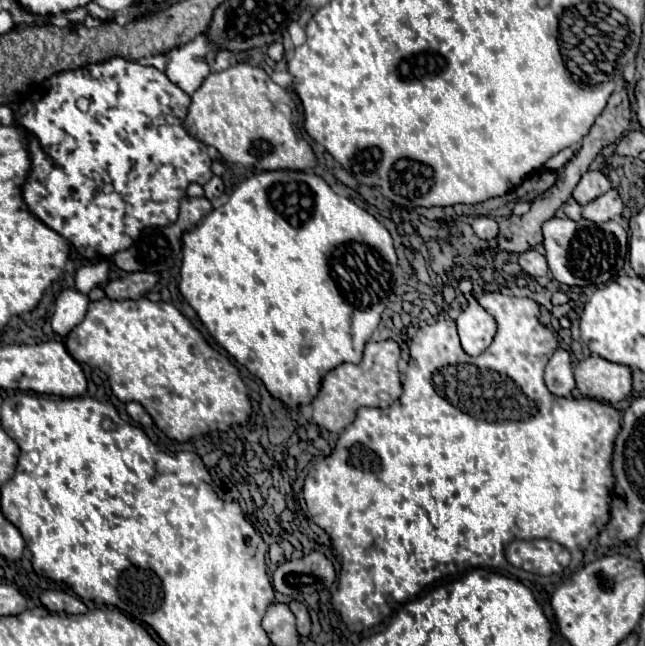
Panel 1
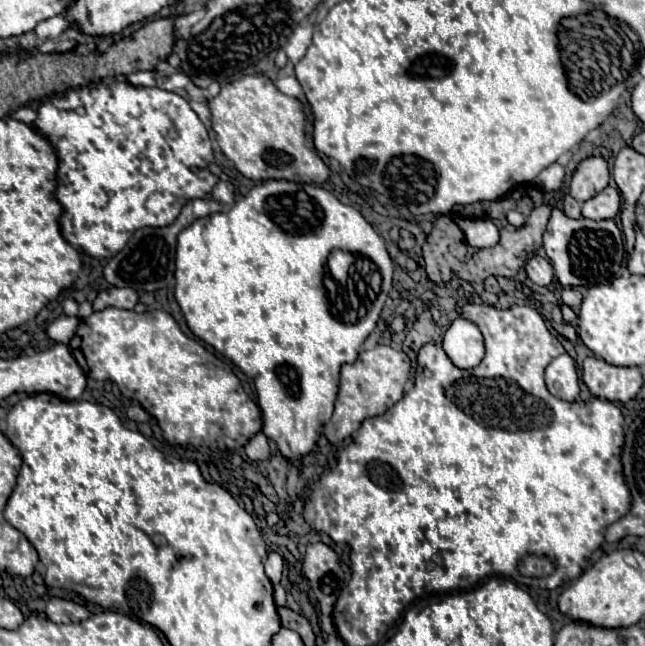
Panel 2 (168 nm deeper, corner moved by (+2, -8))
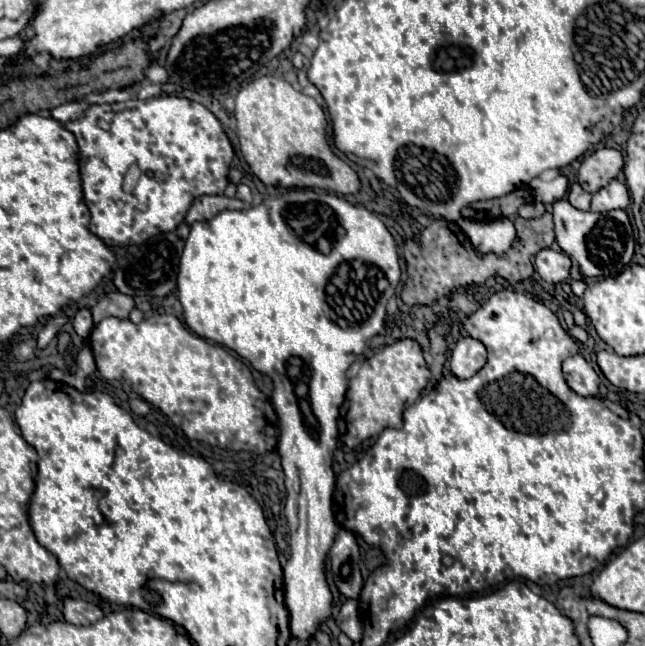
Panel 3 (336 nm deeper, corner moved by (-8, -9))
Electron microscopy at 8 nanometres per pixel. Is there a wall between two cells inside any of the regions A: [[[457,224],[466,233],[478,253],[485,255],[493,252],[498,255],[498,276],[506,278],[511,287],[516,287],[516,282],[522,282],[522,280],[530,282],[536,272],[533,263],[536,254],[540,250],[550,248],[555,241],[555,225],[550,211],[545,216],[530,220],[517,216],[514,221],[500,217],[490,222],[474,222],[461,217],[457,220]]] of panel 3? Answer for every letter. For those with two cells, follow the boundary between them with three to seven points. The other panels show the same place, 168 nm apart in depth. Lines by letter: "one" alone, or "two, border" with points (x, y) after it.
A: two, border (513, 221), (516, 235), (511, 246), (503, 253), (496, 254)

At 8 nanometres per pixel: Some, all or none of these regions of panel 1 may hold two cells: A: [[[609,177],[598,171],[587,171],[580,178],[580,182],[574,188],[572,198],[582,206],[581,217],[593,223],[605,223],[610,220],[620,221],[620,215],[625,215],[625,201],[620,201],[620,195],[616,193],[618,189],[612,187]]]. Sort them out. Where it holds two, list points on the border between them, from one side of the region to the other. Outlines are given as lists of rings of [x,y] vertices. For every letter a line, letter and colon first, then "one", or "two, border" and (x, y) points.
A: two, border (612, 187), (597, 197), (582, 206)

